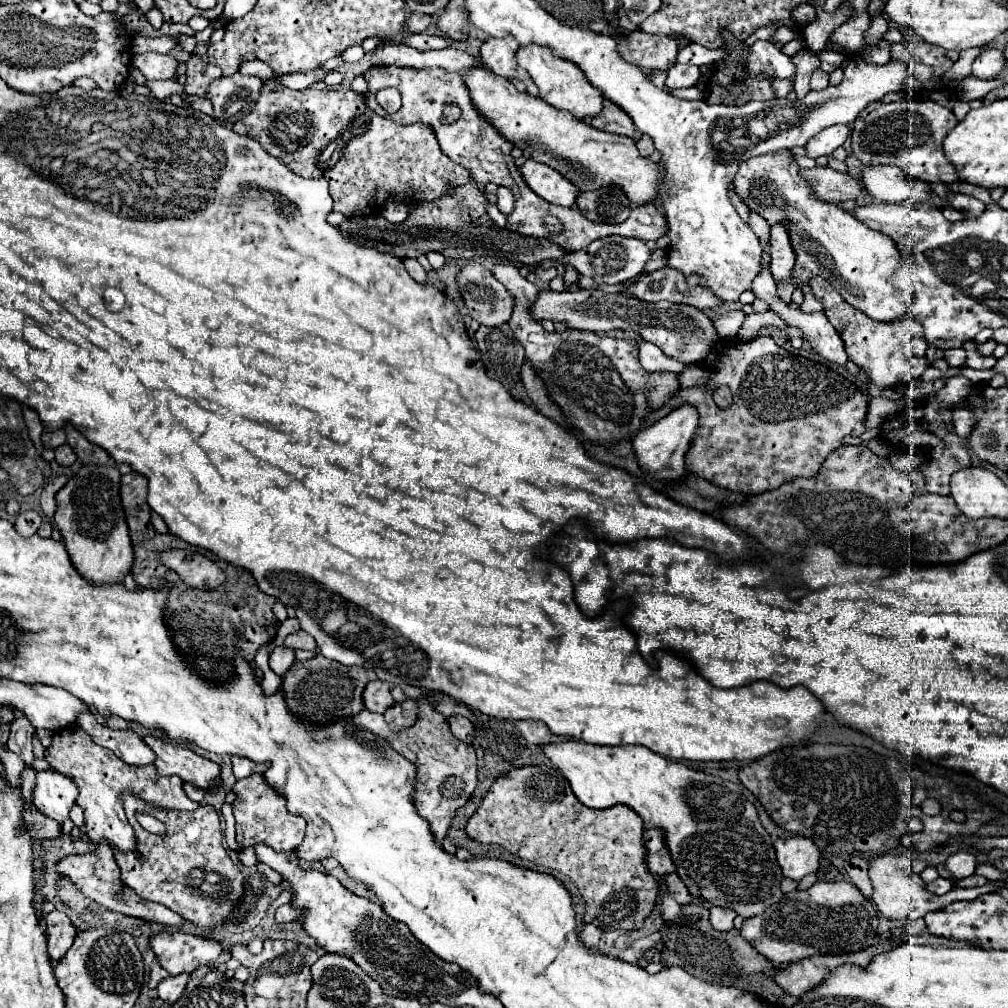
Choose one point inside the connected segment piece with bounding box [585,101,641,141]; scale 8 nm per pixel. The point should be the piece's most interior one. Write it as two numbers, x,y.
612,119

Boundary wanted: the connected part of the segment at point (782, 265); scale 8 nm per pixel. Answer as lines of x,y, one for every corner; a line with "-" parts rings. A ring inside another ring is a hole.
771,225
771,273
775,281
785,281
791,275
795,263
795,251
789,241
787,225

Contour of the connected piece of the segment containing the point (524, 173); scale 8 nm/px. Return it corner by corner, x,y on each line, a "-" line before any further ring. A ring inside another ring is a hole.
529,159
519,169
519,173
529,185
529,189
535,191
541,199
553,205
561,205
561,207
575,205
575,197
577,197
575,185
567,183
567,179
563,179
563,175
559,175
555,169

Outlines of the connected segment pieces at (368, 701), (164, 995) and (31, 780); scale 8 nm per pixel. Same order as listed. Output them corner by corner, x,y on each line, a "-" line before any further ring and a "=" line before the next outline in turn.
379,679
369,681
363,693
363,703
365,703
365,709
373,713
385,713
391,707
391,703
395,703
391,697
391,685
=
175,975
175,977
167,977
157,985
157,997
161,1001
167,1003
175,1003
175,999
179,999
179,995
183,993
185,985
189,981
189,975
=
25,769
23,771
23,797
31,801
31,787
35,785
35,769

